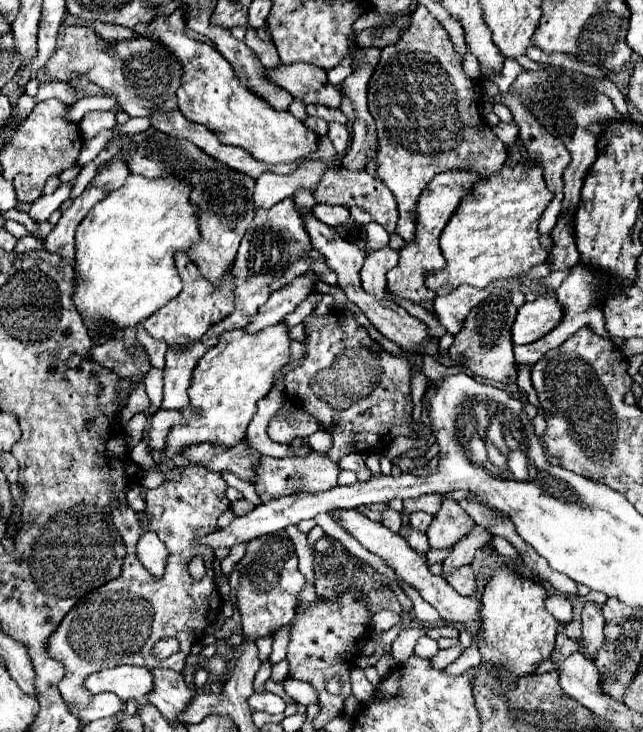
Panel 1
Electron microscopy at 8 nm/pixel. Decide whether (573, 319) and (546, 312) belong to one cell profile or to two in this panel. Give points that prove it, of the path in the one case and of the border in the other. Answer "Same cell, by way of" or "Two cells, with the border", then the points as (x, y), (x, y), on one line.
Two cells, with the border (515, 345), (537, 342), (560, 324), (562, 318), (564, 318), (564, 307), (561, 307), (560, 301), (555, 295)

